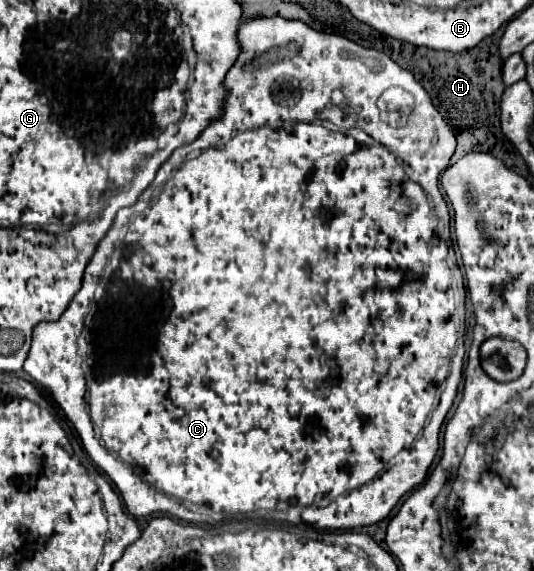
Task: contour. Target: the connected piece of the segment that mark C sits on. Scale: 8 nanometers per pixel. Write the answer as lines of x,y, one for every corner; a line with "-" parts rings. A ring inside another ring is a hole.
256,17
244,21
236,31
236,39
240,55
224,79
228,93
222,115
210,121
194,143
184,147
186,159
182,159
176,169
160,169
138,201
120,209
132,219
124,221
122,217
116,217
86,267
82,289
70,301
62,317
54,323
38,323
38,327
34,327
24,371
74,423
86,453
114,481
134,517
164,513
186,523
219,524
221,515
258,511
259,519
263,521
306,521
318,529
354,529
374,525
388,517
402,495
424,481
438,451
440,425
454,403
456,387
463,376
465,277
450,241
449,209
438,191
438,177
454,155
456,135
436,111
430,95
414,75
376,49
364,49
342,35
316,31
302,21
290,21
284,17
-
332,219
338,219
340,223
338,233
334,233
336,225
332,225
-
114,249
120,257
116,279
130,281
114,281
-
85,317
86,339
90,347
88,361
92,361
90,373
85,373
86,379
80,367
86,359
80,359
76,347
76,337
83,329
-
146,327
156,331
156,343
150,339

